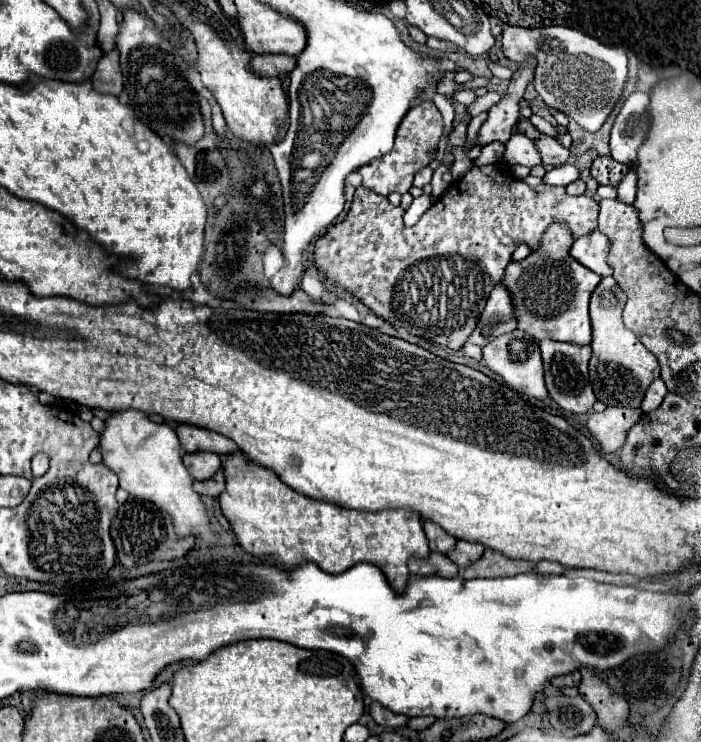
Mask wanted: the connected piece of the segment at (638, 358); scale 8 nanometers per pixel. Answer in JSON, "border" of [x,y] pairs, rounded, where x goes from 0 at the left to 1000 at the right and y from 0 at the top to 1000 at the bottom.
{"border":[[[874,373],[857,376],[852,389],[843,398],[840,425],[846,441],[846,481],[840,487],[840,508],[846,516],[846,527],[854,540],[863,546],[883,546],[883,549],[912,549],[923,522],[932,511],[940,508],[943,495],[937,481],[923,473],[923,468],[909,457],[903,446],[889,438],[886,419],[892,414],[892,395],[880,384]]]}

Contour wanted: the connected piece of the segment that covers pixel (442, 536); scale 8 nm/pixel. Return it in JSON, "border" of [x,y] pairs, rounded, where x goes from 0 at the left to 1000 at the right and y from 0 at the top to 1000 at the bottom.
{"border":[[[603,702],[603,713],[606,713],[606,721],[609,721],[609,729],[612,729],[612,740],[615,740],[615,743],[638,745],[638,743],[646,740],[649,732],[652,732],[652,726],[643,724],[641,718],[635,718],[623,705]]]}

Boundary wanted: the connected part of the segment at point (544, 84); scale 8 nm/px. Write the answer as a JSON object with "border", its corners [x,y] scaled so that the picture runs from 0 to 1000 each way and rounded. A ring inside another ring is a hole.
{"border":[[[720,36],[715,50],[718,74],[746,88],[757,74],[766,80],[763,90],[763,123],[777,136],[780,144],[803,150],[809,158],[820,160],[835,177],[849,179],[863,166],[877,139],[886,131],[886,120],[896,105],[896,66],[884,62],[867,62],[852,53],[815,39],[815,36]]]}

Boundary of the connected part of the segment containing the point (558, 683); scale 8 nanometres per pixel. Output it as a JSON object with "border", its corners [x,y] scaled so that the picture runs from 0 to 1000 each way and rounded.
{"border":[[[820,904],[820,907],[809,907],[806,912],[792,912],[786,915],[786,923],[789,926],[823,926],[829,918],[829,907]]]}

